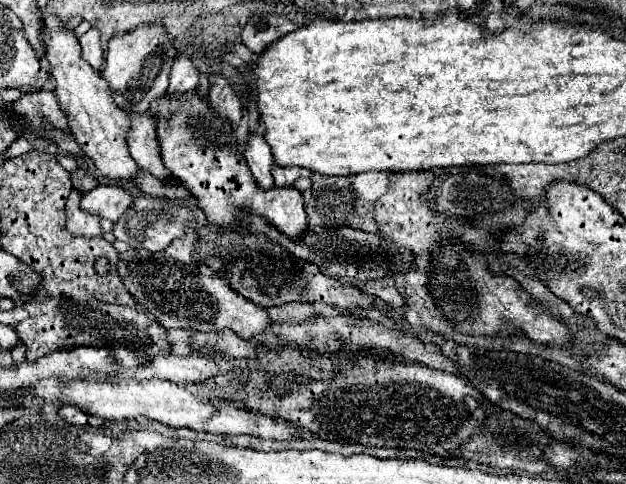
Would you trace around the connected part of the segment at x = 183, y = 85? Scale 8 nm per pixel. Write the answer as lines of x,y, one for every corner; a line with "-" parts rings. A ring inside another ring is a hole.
180,54
174,60
174,66
172,66
172,72
170,72
168,94
196,90
198,84
200,84
200,72
198,72
198,68
192,64
192,60
186,54

